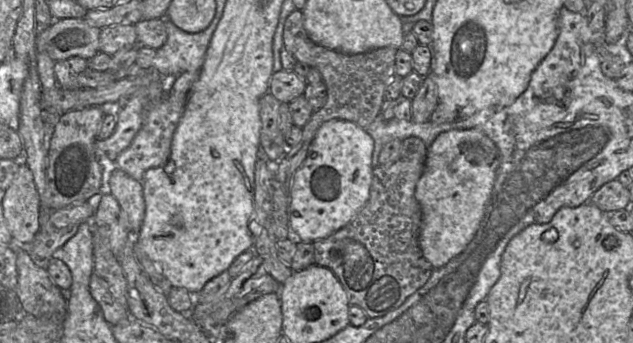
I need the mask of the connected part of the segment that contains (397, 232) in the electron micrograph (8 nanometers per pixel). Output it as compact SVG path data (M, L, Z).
M420 138L404 139L399 155L392 162L373 169L370 197L356 217L332 235L313 242L315 264L329 268L345 289L350 305L362 308L369 318L381 317L399 308L433 273L434 268L419 245L421 208L416 199L416 185L424 171L427 151Z

